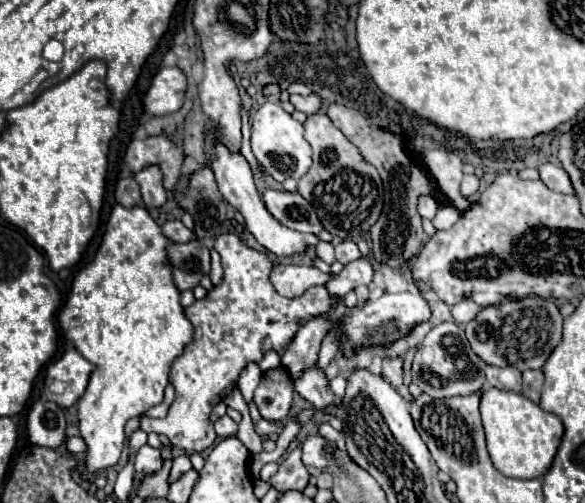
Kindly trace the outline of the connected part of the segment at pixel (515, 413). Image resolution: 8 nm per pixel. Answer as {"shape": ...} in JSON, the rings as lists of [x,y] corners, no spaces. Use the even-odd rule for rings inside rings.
{"shape":[[[488,387],[484,391],[480,399],[480,413],[486,431],[488,453],[494,467],[502,475],[514,479],[538,479],[550,469],[564,435],[564,425],[560,417],[542,411],[524,395],[500,391],[496,387]]]}

